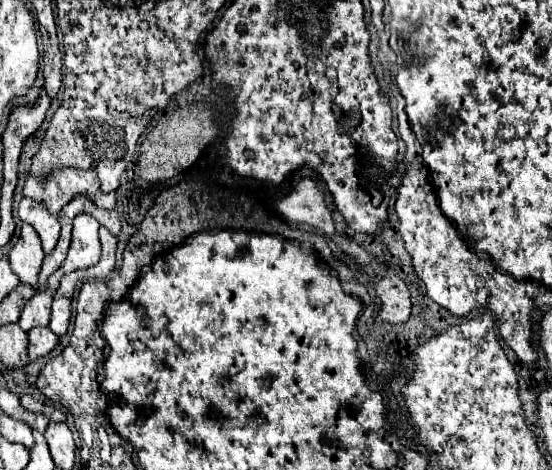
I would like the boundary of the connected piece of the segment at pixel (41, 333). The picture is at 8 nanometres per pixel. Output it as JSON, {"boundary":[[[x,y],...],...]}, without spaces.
{"boundary":[[[47,326],[45,328],[31,328],[29,330],[29,358],[35,360],[39,356],[49,354],[57,342],[59,342],[59,338]]]}

